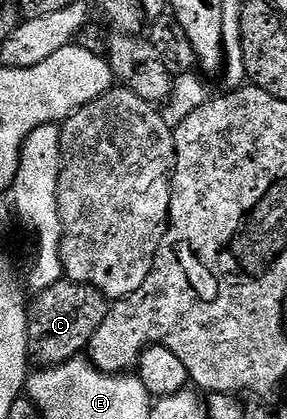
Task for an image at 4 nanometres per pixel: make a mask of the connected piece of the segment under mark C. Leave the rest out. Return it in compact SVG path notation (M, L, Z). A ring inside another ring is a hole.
M61 280L39 291L28 306L28 353L37 367L47 368L79 358L87 351L94 332L110 309L109 299L98 288Z

